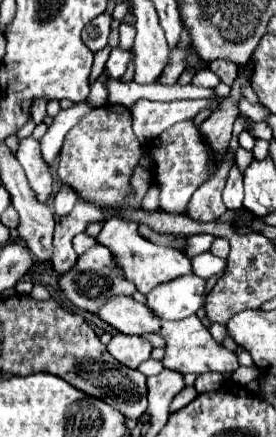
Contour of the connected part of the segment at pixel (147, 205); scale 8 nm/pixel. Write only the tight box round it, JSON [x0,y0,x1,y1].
[143,182,159,210]

